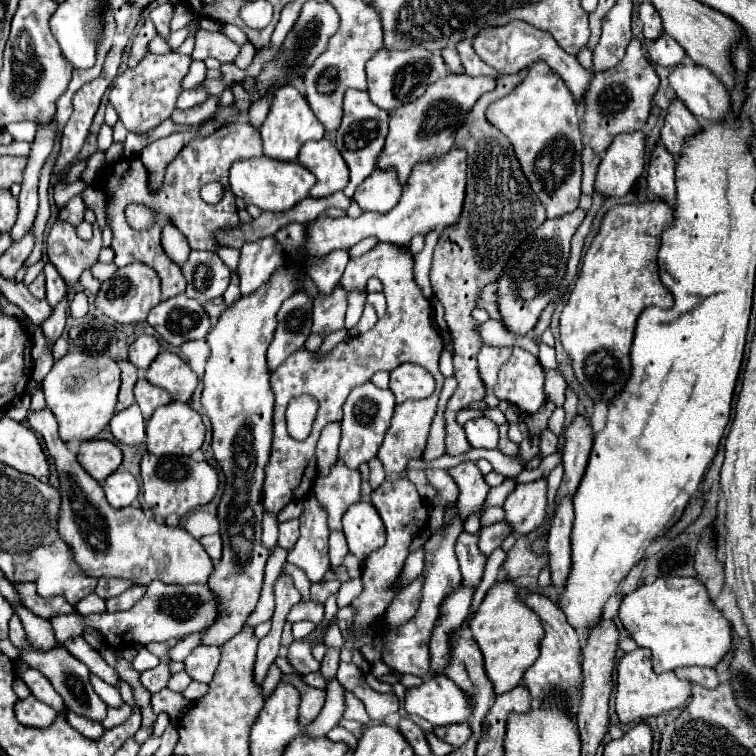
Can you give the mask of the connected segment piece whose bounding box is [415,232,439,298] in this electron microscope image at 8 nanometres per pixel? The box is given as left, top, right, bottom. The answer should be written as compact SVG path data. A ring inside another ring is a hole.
M431 232L429 236L425 236L425 246L423 250L415 256L415 278L419 282L419 286L423 288L423 294L427 298L431 298L431 286L429 286L429 268L431 268L431 254L433 254L433 248L437 244L437 232Z

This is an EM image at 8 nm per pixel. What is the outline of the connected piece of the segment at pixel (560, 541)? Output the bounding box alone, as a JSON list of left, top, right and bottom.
[547,496,573,588]

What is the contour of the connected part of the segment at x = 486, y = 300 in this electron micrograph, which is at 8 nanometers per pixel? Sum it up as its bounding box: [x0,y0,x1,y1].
[477,286,499,320]

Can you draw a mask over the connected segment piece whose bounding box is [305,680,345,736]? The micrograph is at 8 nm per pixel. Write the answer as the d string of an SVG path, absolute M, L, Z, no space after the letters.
M331 680L327 686L327 700L319 714L319 718L305 730L309 736L327 734L343 716L343 686L337 680Z

